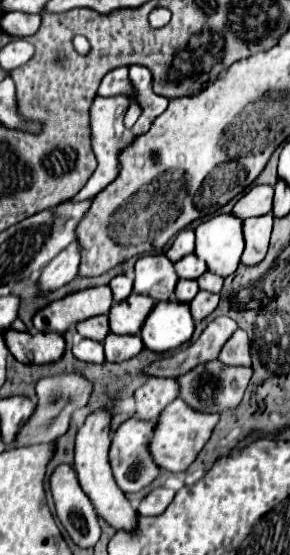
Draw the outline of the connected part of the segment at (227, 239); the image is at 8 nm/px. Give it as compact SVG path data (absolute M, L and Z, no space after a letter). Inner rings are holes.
M230 214L214 216L196 228L194 254L204 258L212 274L220 274L222 278L230 276L238 268L242 250L242 220Z

